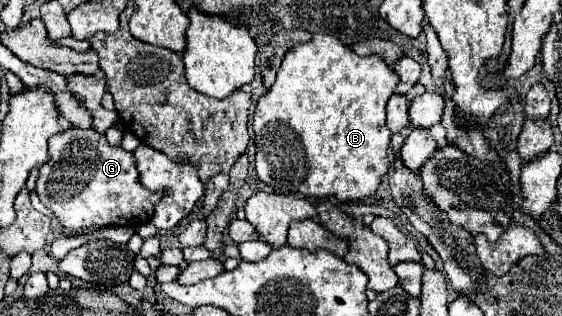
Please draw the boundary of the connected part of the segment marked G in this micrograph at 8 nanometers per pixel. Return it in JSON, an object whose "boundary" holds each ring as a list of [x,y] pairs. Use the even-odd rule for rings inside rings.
{"boundary":[[[69,127],[49,139],[49,155],[51,159],[41,167],[35,191],[41,203],[51,209],[59,223],[69,231],[83,233],[109,225],[133,227],[151,221],[161,193],[149,193],[149,189],[143,189],[131,151],[125,151],[121,145],[109,145],[105,135],[97,133],[93,127]]]}

